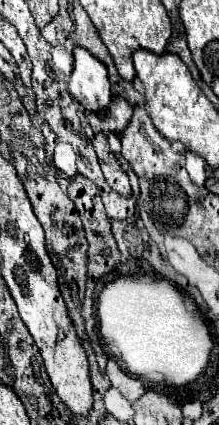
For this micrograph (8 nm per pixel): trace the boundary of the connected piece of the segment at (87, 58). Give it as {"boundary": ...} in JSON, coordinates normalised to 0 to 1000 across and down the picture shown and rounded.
{"boundary":[[[338,115],[338,167],[320,172],[311,209],[329,228],[402,261],[402,266],[466,266],[511,238],[493,167],[475,148],[457,148],[420,125],[393,115]]]}

